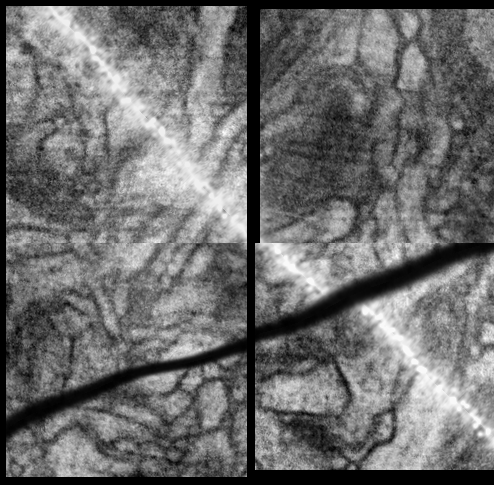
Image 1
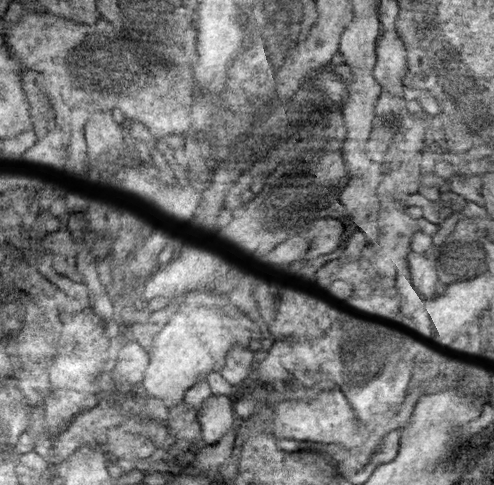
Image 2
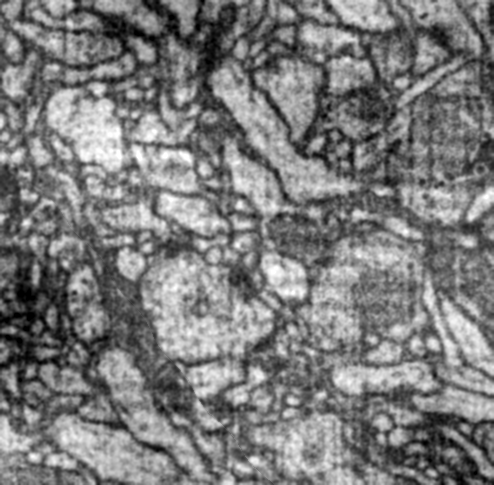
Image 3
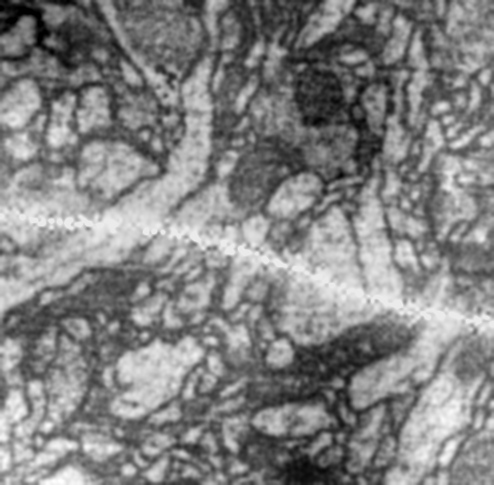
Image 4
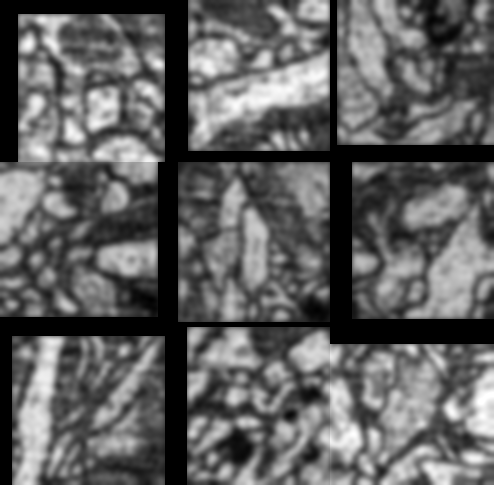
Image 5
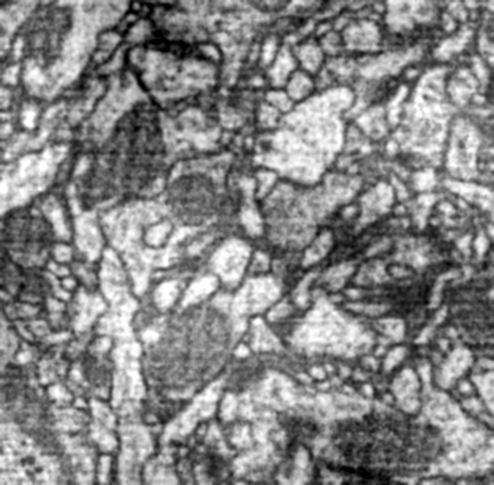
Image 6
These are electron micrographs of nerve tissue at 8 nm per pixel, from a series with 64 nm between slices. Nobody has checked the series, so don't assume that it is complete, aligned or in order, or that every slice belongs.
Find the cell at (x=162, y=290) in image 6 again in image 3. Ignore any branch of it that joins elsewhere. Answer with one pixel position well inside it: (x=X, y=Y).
(x=284, y=277)

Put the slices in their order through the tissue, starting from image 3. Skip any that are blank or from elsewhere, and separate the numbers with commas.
3, 4, 5, 1, 2, 6

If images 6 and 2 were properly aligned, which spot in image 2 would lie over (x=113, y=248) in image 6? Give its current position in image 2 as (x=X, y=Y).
(x=385, y=275)

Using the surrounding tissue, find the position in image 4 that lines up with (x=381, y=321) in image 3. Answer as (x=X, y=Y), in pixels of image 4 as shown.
(x=341, y=102)

